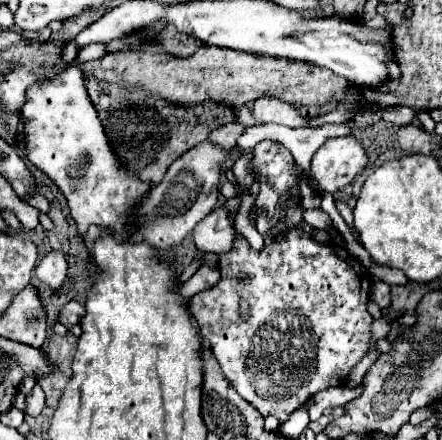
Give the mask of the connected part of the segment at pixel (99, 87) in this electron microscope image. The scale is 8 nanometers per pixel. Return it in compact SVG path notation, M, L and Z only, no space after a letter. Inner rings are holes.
M85 72L83 78L119 160L123 162L123 166L131 168L131 172L135 172L141 180L151 184L159 184L171 162L175 162L195 144L203 142L209 132L235 120L233 108L221 102L205 100L199 106L173 104L153 92L147 92L143 86L111 84L107 80L97 80L89 72Z

